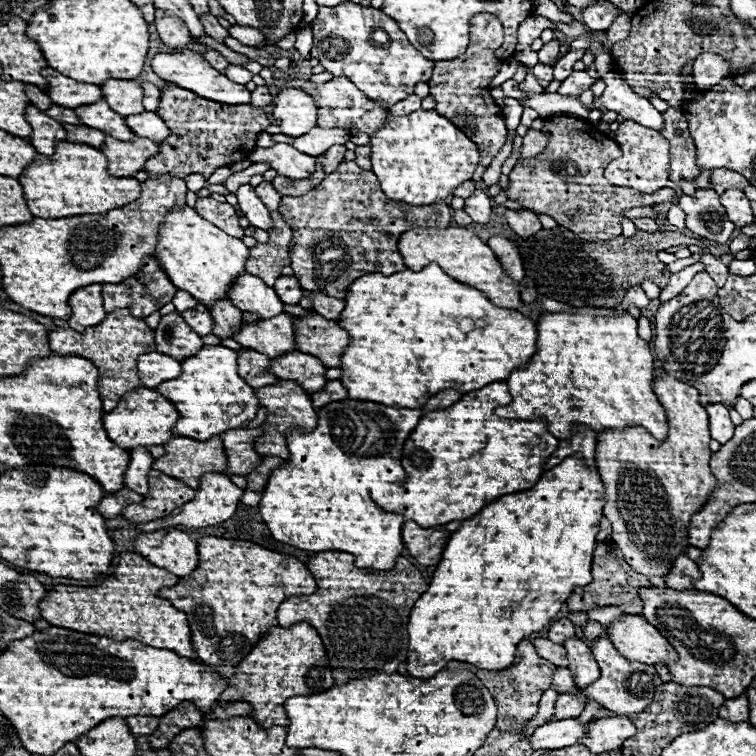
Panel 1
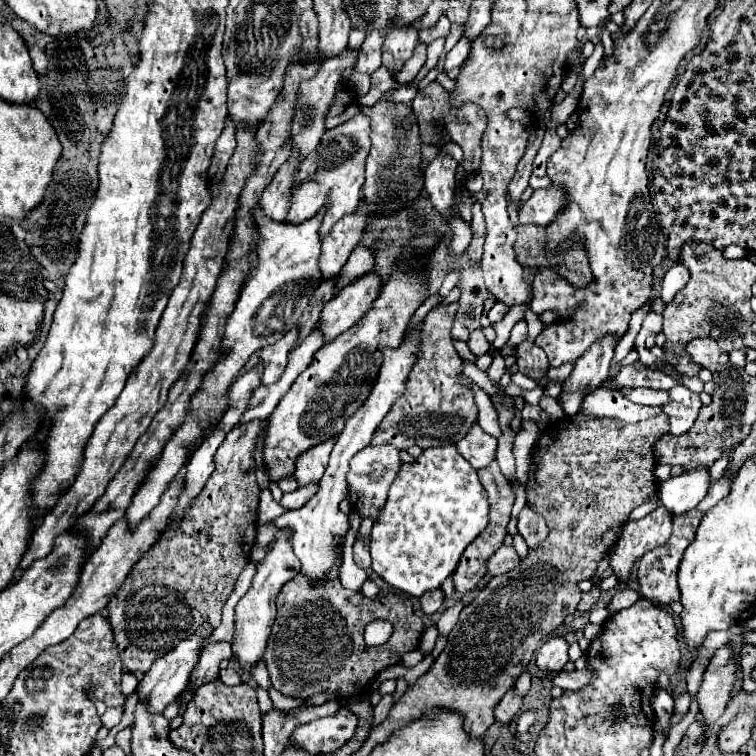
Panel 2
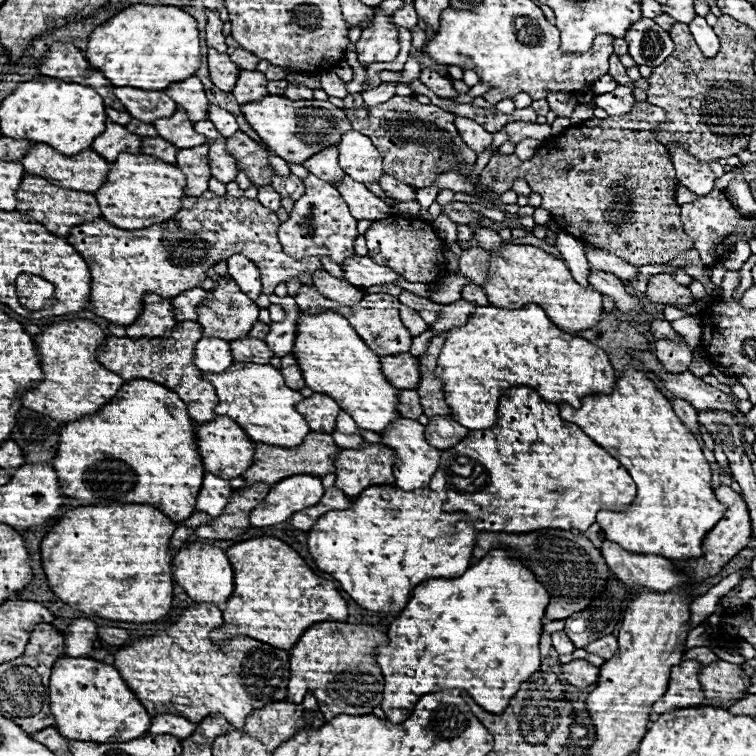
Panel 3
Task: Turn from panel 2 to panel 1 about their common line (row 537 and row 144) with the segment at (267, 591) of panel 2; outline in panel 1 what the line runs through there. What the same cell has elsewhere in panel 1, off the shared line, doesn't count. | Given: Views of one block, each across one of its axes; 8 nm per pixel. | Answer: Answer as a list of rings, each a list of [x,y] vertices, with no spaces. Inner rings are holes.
[[[274,144],[270,148],[256,148],[250,154],[252,162],[270,162],[270,166],[290,180],[304,180],[316,172],[312,156],[298,152],[290,144]]]

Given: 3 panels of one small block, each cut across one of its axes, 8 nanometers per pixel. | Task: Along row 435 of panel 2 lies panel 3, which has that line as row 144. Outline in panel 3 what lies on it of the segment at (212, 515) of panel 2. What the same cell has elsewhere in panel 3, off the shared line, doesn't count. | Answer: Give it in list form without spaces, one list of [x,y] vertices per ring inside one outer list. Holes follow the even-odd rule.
[[[238,132],[232,138],[228,138],[226,148],[238,160],[240,170],[252,180],[254,186],[270,184],[270,178],[274,176],[274,170],[270,168],[270,162],[268,162],[270,150],[256,144],[244,132]]]

